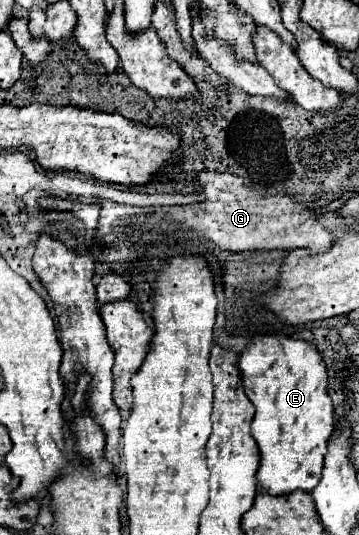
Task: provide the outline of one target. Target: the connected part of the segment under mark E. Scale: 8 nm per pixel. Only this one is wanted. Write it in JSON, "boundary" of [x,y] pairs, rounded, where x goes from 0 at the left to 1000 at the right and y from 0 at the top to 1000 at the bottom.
{"boundary":[[[719,628],[702,636],[663,673],[685,740],[713,759],[702,785],[702,815],[724,837],[724,879],[713,886],[719,908],[752,923],[808,923],[819,916],[869,920],[897,893],[897,864],[908,830],[930,804],[930,755],[914,740],[908,680],[869,639],[786,628]]]}

